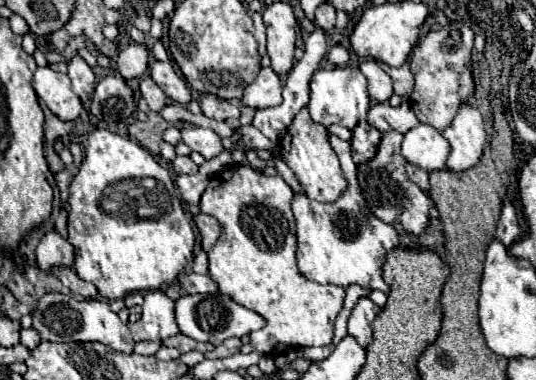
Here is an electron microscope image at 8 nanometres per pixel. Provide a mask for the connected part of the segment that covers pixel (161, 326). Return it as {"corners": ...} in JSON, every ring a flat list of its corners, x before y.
{"corners":[[161,289,149,291,141,309,141,321,128,324,135,342,163,341,179,333,175,321,175,301,169,299]]}

